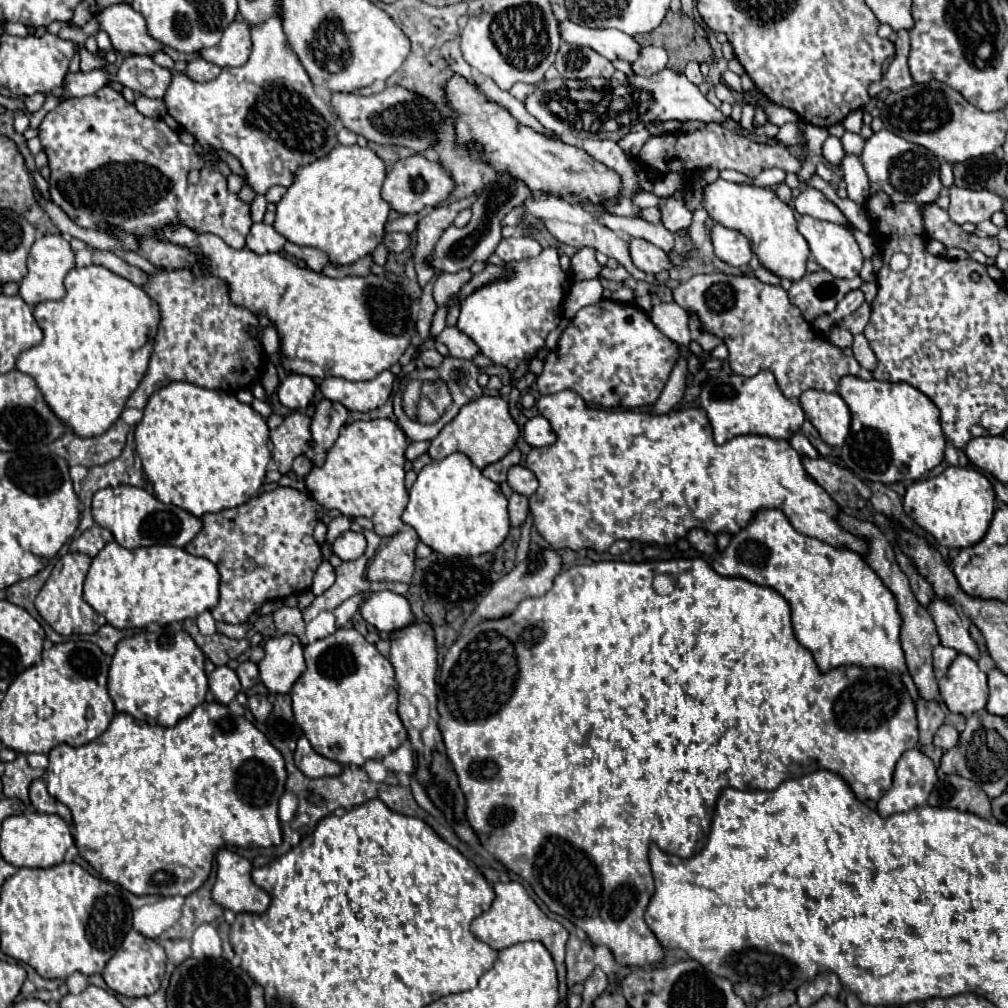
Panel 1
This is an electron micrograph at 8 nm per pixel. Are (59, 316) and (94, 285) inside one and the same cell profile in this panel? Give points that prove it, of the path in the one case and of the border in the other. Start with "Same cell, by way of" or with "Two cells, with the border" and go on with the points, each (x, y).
Same cell, by way of (68, 300)

